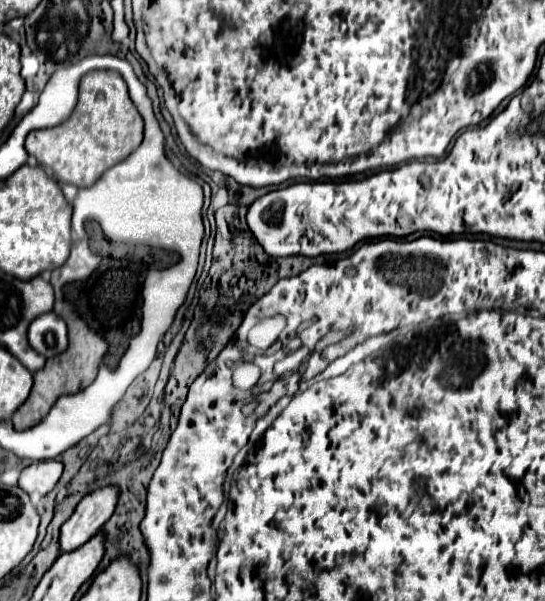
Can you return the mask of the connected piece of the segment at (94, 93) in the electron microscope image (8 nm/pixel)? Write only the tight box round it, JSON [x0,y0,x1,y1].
[25,70,143,188]

